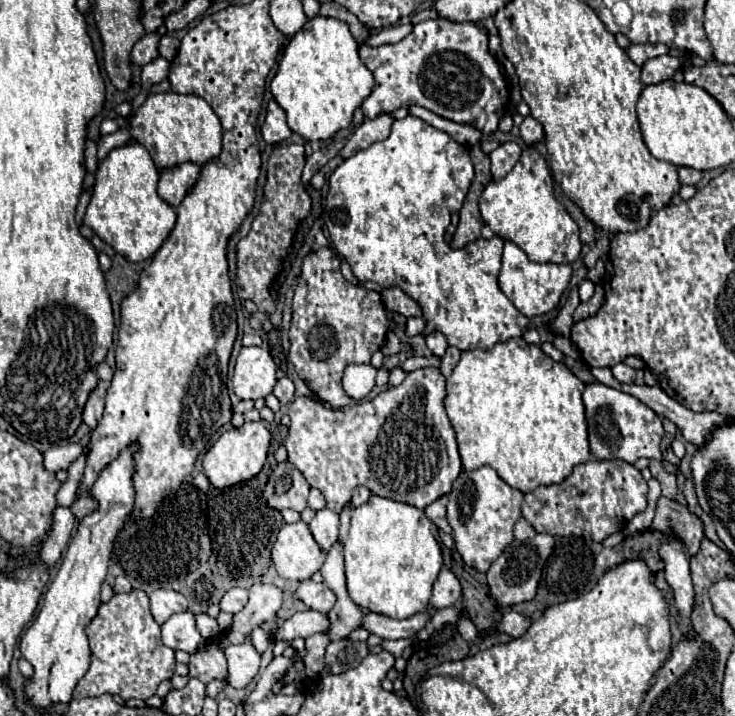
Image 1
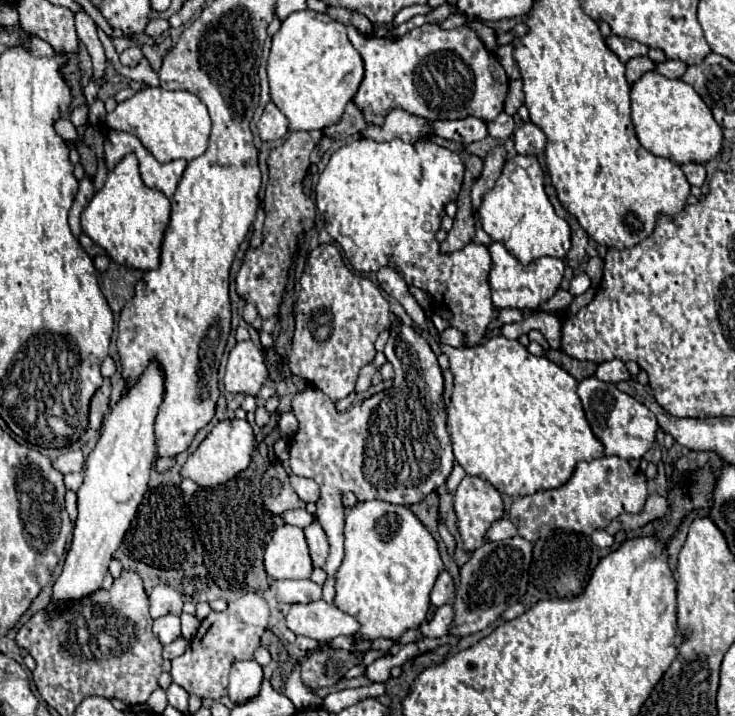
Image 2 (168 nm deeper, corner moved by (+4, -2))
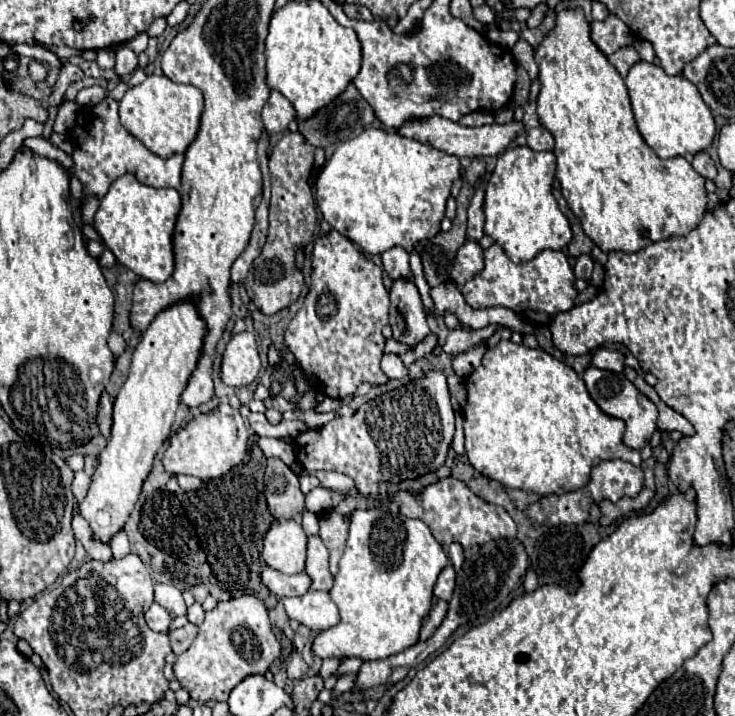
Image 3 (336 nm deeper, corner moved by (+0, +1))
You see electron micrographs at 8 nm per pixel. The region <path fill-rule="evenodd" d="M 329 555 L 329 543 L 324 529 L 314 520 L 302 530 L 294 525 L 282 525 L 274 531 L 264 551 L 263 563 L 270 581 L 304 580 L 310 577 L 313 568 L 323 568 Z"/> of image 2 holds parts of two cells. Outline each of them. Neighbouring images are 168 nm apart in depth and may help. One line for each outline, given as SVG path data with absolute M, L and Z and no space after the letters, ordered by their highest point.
M314 520L303 531L306 536L313 568L323 568L329 555L329 543L324 529L322 529L318 520Z
M292 524L276 528L264 551L263 563L270 581L308 579L313 565L304 531Z

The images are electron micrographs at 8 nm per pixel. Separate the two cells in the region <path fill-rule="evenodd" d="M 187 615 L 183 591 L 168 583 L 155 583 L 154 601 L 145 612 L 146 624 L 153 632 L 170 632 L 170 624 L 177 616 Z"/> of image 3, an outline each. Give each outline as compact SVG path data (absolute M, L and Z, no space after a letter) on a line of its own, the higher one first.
M155 583L154 601L163 606L176 619L187 615L187 604L184 603L183 591L168 583Z
M153 601L152 605L148 607L145 612L146 624L150 627L153 632L170 632L170 624L173 621L173 616L167 613L163 606L160 606L157 602Z

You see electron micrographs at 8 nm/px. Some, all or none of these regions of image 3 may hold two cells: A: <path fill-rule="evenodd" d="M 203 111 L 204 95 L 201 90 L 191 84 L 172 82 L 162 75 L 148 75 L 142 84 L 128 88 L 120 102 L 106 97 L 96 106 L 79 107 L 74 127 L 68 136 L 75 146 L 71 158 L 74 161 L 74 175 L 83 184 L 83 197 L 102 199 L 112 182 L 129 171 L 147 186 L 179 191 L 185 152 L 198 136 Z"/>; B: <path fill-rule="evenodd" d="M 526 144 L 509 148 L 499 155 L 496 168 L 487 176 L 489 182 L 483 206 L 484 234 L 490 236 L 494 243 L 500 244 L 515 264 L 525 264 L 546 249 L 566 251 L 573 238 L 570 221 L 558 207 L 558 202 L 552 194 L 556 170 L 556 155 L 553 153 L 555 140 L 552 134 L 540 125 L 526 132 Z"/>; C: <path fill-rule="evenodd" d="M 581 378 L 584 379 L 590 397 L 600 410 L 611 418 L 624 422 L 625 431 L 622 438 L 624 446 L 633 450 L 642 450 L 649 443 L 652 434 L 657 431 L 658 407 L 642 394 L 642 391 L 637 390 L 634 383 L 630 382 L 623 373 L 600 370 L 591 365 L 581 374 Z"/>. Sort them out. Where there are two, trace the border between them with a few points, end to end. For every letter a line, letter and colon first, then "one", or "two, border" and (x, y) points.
A: two, border (119, 102), (119, 121), (149, 149), (165, 158), (174, 153), (182, 153), (184, 155)
B: two, border (527, 144), (535, 151), (552, 151)
C: one

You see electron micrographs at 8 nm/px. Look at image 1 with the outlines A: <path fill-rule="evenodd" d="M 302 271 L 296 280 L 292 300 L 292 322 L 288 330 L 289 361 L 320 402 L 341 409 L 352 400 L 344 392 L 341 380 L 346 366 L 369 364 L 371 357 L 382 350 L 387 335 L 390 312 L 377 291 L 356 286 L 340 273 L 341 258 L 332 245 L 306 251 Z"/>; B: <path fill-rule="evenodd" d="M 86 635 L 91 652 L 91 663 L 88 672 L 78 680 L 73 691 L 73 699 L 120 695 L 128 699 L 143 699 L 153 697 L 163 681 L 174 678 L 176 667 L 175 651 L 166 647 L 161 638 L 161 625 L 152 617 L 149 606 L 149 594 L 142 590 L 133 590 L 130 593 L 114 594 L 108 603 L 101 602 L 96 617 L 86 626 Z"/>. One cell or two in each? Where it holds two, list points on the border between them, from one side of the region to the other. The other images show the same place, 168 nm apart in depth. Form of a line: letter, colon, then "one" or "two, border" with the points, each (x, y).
A: one
B: one

